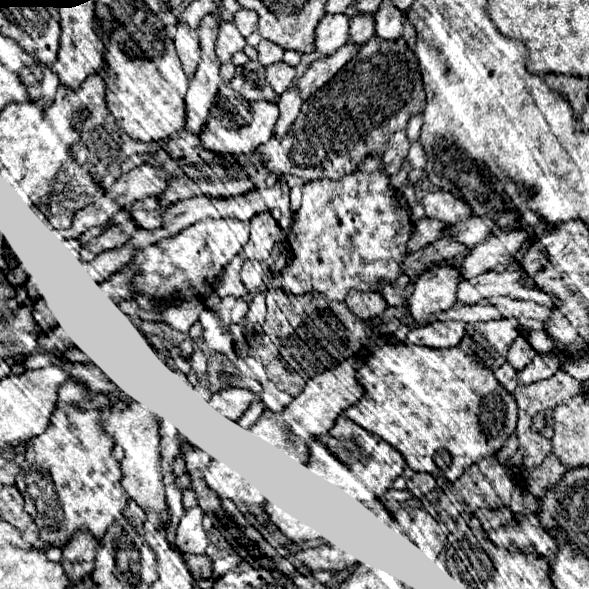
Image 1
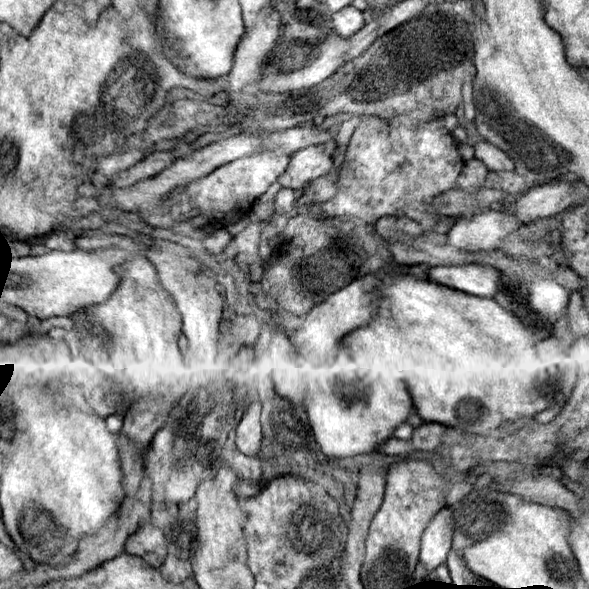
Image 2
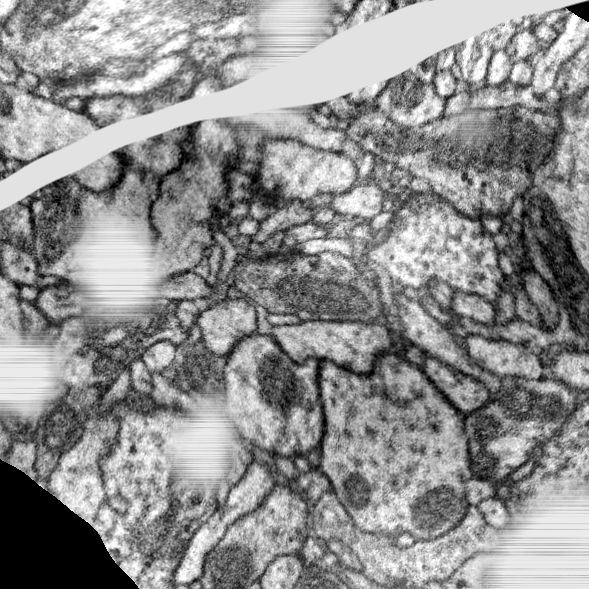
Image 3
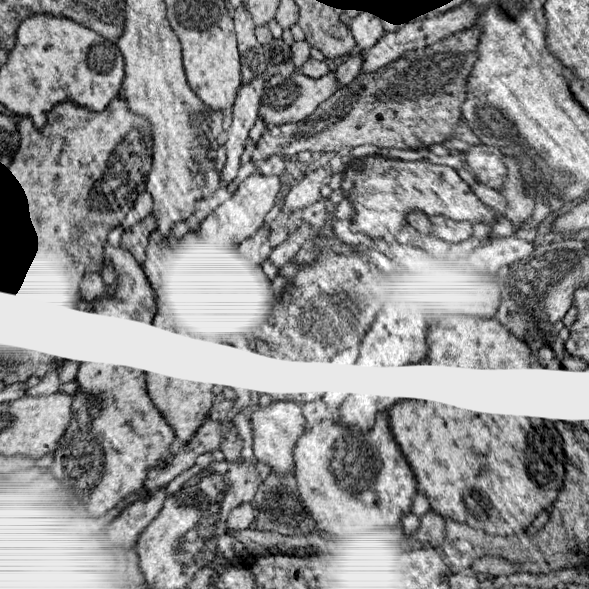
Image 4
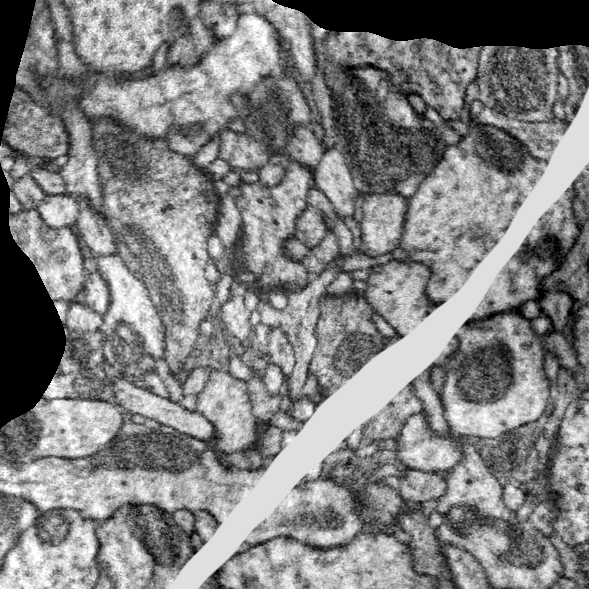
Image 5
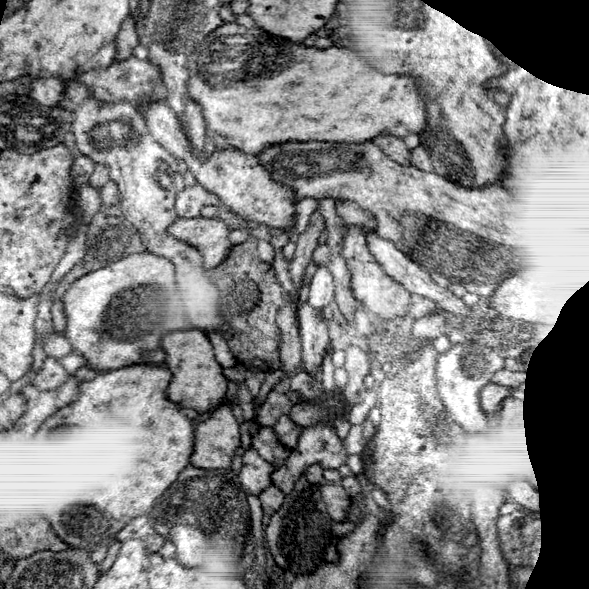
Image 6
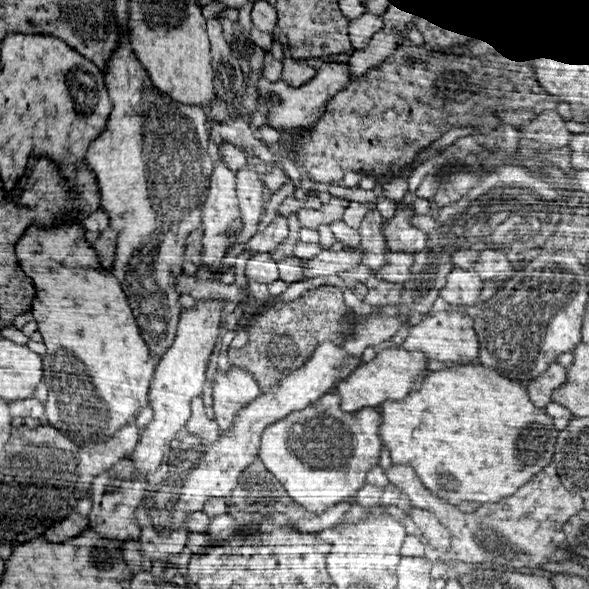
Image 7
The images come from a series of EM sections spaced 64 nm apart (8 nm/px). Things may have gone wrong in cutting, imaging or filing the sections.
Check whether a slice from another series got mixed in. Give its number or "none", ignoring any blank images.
none

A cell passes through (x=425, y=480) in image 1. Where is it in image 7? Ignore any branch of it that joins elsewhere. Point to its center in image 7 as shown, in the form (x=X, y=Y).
(x=392, y=497)

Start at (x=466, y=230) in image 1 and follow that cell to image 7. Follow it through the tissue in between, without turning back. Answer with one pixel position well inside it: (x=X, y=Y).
(x=423, y=223)

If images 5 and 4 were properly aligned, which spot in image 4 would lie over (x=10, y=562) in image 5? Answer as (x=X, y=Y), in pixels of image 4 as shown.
(x=61, y=28)

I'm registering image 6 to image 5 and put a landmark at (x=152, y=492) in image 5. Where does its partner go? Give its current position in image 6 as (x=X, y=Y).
(x=452, y=205)

